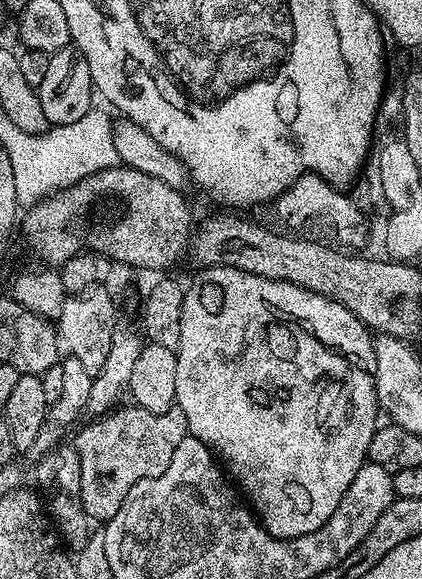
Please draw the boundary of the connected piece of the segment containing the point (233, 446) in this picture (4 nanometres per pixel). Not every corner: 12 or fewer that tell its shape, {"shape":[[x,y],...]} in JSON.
{"shape":[[207,266],[175,405],[271,537],[339,508],[379,425],[343,304]]}

